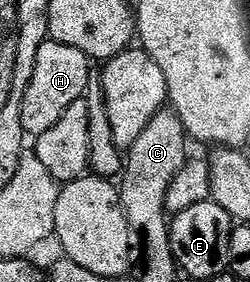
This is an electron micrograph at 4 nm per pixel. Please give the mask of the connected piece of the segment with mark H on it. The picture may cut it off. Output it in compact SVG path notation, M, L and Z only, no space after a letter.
M46 38L43 45L39 45L39 53L35 53L35 65L31 73L31 81L23 93L23 105L21 106L21 128L26 136L36 137L47 133L47 129L85 97L85 90L89 84L91 74L91 60L80 49L71 49L71 45L57 43L54 39Z

